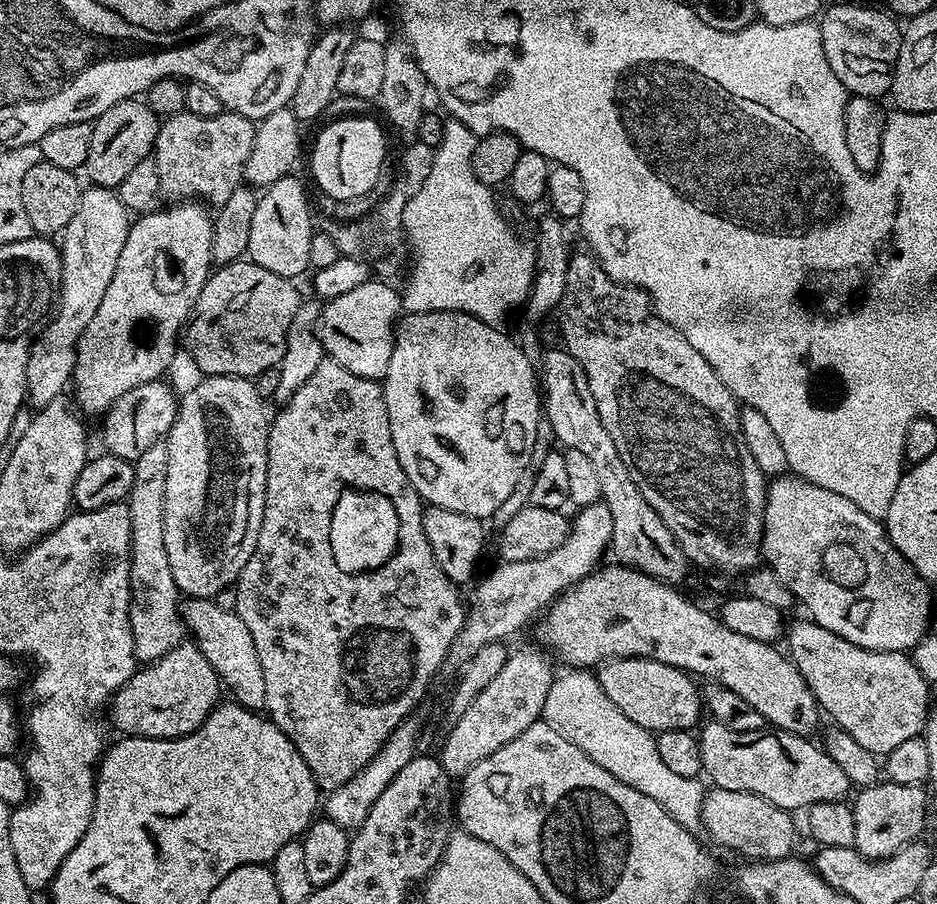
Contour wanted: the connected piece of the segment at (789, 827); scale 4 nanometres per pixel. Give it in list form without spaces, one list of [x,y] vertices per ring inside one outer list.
[[[713,787],[705,791],[702,802],[702,814],[700,823],[703,831],[708,831],[708,836],[716,844],[729,848],[732,852],[741,852],[748,856],[749,861],[759,862],[761,860],[787,860],[793,855],[792,843],[796,840],[796,824],[792,821],[793,813],[786,809],[779,808],[766,798],[759,797],[754,793],[739,793],[738,790],[722,790]]]

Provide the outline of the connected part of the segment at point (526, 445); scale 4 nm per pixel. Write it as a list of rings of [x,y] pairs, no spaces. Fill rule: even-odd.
[[[414,312],[405,315],[395,329],[390,362],[382,377],[382,387],[398,462],[402,462],[402,470],[406,470],[406,478],[410,478],[421,501],[431,506],[442,506],[446,510],[458,510],[458,514],[491,518],[498,506],[506,502],[506,498],[513,492],[522,470],[526,470],[538,424],[542,419],[542,392],[538,387],[538,374],[523,347],[515,339],[512,341],[504,330],[490,326],[465,312]]]

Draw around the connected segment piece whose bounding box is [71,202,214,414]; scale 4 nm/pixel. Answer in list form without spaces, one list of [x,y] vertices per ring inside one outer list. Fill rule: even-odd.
[[[176,202],[171,206],[164,207],[161,207],[159,210],[143,213],[139,218],[131,221],[128,233],[126,234],[126,246],[122,246],[122,254],[118,258],[118,270],[114,270],[114,278],[110,278],[110,286],[106,286],[106,295],[102,297],[102,303],[98,305],[98,311],[94,313],[94,318],[90,318],[90,326],[86,326],[86,330],[80,339],[80,344],[76,348],[76,365],[72,371],[71,387],[73,389],[76,388],[76,392],[74,391],[74,399],[81,413],[107,413],[112,404],[118,402],[118,398],[122,398],[122,394],[126,394],[131,388],[134,386],[142,386],[151,380],[159,380],[167,373],[168,367],[170,366],[170,358],[174,358],[174,354],[178,350],[178,341],[182,336],[182,325],[187,321],[188,317],[191,316],[192,308],[196,305],[198,294],[202,294],[202,286],[206,283],[210,273],[213,271],[213,217],[210,215],[209,209],[200,202]]]

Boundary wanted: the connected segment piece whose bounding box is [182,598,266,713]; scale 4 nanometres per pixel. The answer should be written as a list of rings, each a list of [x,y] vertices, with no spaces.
[[[188,598],[183,601],[182,615],[184,627],[191,639],[202,650],[206,662],[214,666],[220,675],[220,683],[232,691],[231,699],[243,708],[259,713],[266,702],[266,678],[262,674],[262,662],[258,662],[258,649],[246,622],[231,607],[223,608],[212,598]]]

